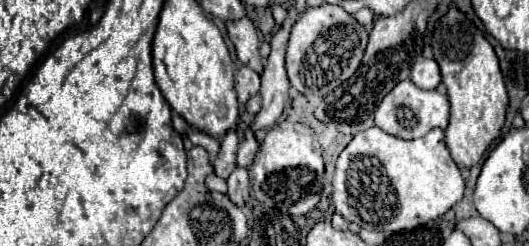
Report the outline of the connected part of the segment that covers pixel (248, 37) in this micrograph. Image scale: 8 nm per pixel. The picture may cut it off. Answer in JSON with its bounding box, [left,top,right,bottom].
[227,17,263,73]

